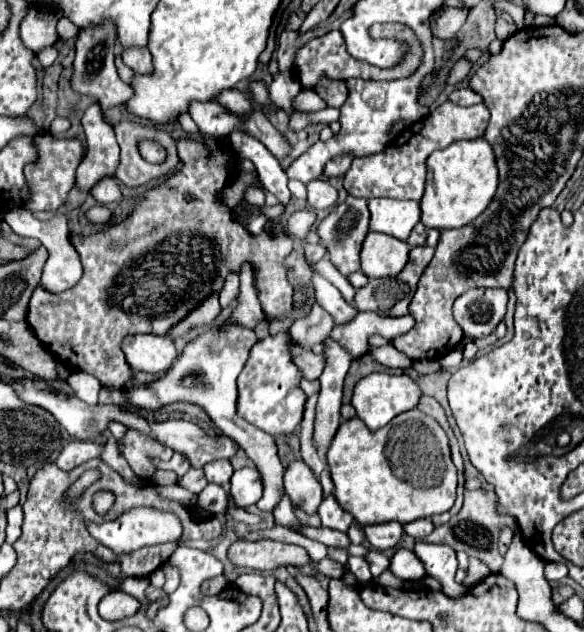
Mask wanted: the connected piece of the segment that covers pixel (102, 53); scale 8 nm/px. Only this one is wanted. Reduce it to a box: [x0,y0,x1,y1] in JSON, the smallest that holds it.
[70,24,132,110]

